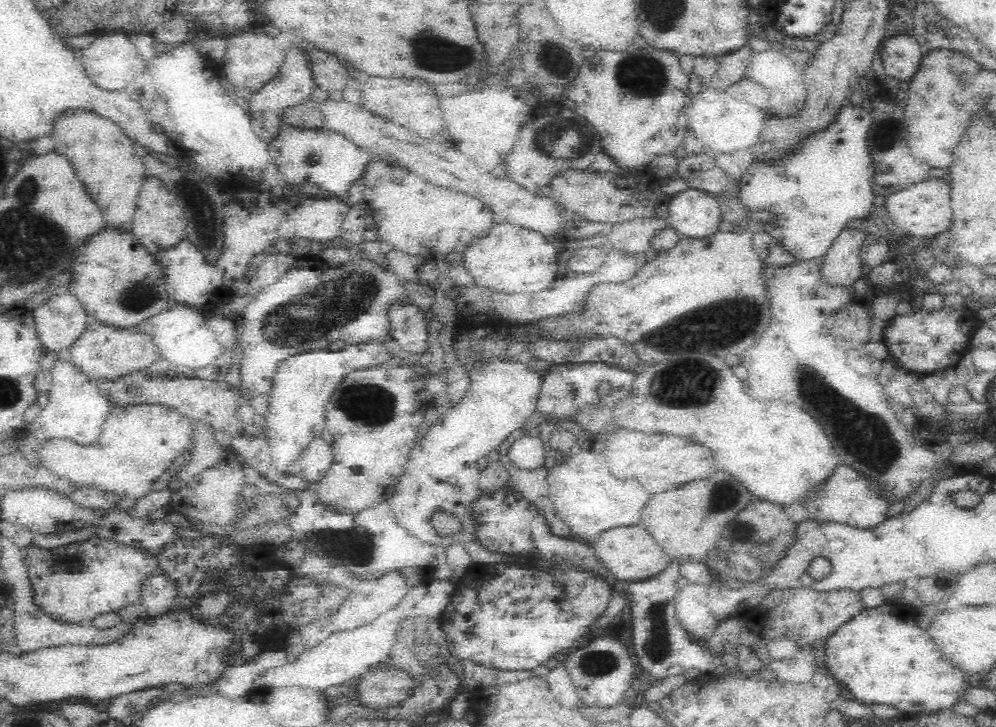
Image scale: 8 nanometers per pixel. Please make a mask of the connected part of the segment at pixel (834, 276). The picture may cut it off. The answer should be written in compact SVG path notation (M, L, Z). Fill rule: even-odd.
M847 228L841 231L823 257L824 281L863 291L865 272L861 256L868 234L864 229Z

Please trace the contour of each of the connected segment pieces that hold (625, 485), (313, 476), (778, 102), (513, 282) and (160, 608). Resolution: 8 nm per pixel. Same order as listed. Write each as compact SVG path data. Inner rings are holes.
M570 448L565 457L552 460L546 469L546 487L549 497L551 498L556 516L570 528L570 538L574 541L592 542L598 534L618 528L618 526L630 526L642 520L642 510L648 502L648 496L644 494L642 486L636 482L636 500L632 502L632 488L630 480L618 480L610 474L610 470L604 464L604 458L596 451L590 451L588 448Z
M325 435L308 443L304 456L296 466L292 466L293 476L298 476L306 483L318 481L326 476L333 464L332 442Z
M757 45L756 54L752 56L750 64L746 69L746 78L749 78L752 82L758 85L768 86L768 89L772 92L774 100L770 107L770 113L777 118L792 119L799 114L804 106L807 98L807 89L803 82L803 77L794 67L794 57L778 54L780 50L774 50L772 47ZM762 50L768 50L768 52L762 52ZM762 52L762 54L760 54Z
M495 223L488 238L470 246L458 260L457 272L466 281L476 280L478 287L486 287L490 293L540 292L556 280L558 258L556 248L540 232L516 228L512 223Z
M160 570L144 580L138 610L156 616L176 606L178 597L174 581Z

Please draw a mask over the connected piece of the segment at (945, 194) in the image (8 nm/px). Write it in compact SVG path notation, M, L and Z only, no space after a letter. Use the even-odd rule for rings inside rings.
M926 180L922 184L908 184L904 190L898 190L896 194L890 196L888 200L888 211L890 217L881 223L896 225L905 234L911 237L924 238L940 236L953 226L952 222L952 188L946 180Z

